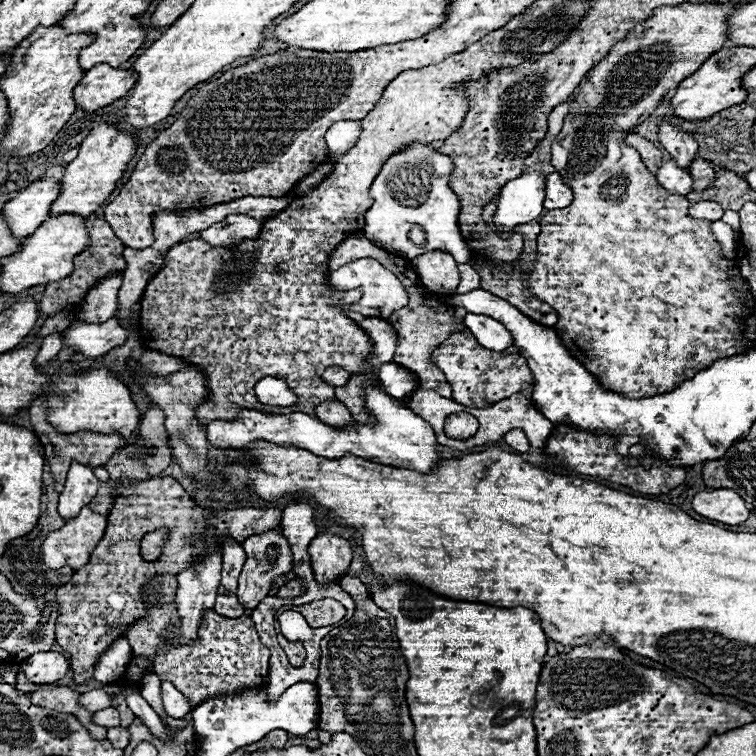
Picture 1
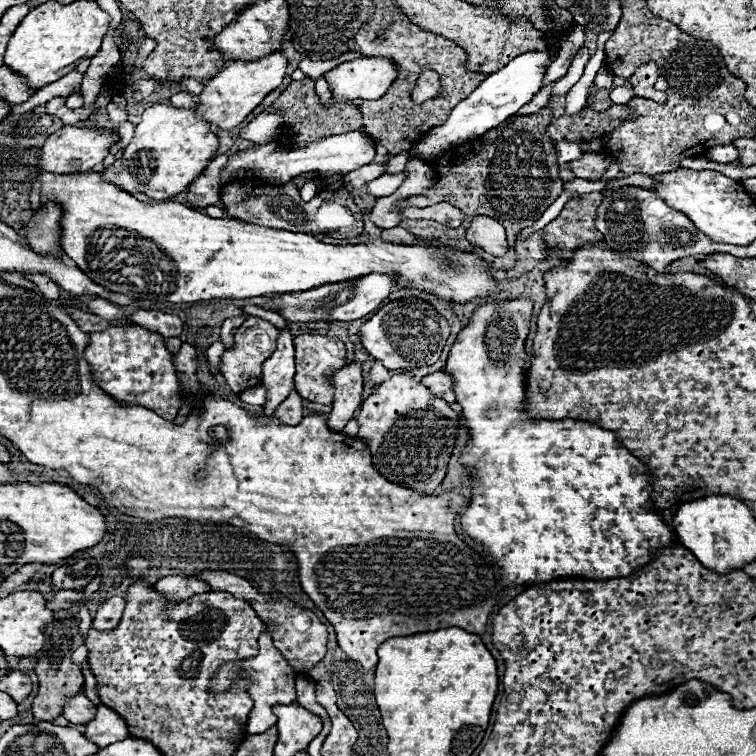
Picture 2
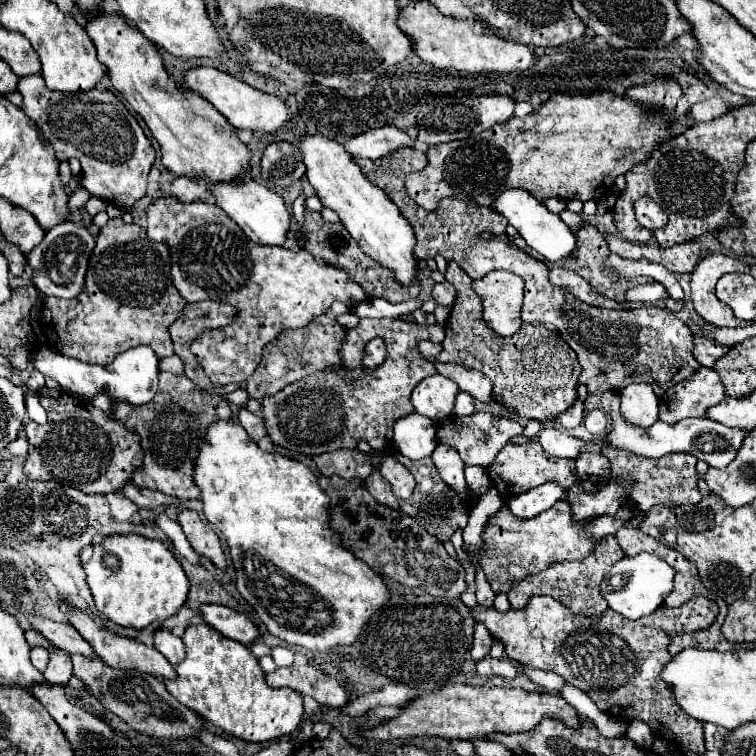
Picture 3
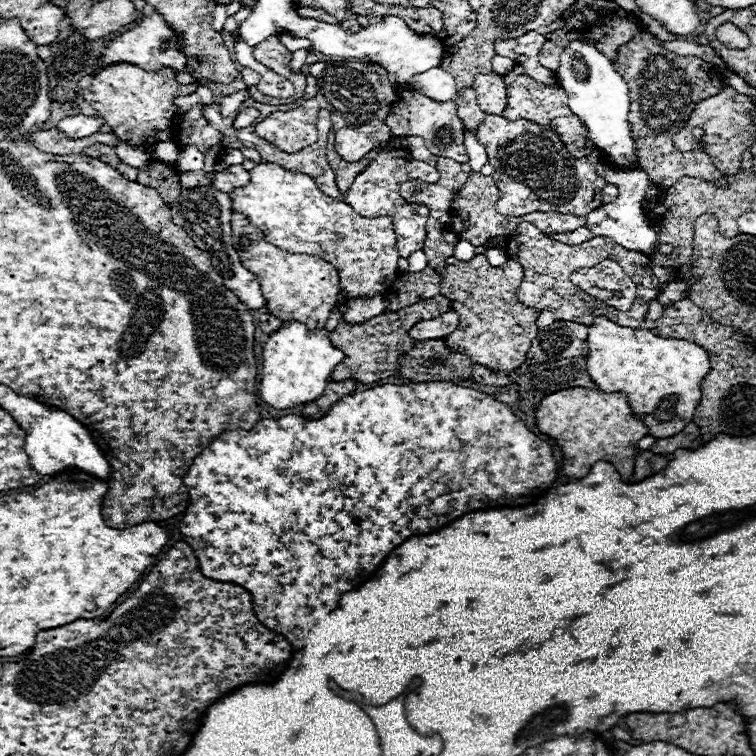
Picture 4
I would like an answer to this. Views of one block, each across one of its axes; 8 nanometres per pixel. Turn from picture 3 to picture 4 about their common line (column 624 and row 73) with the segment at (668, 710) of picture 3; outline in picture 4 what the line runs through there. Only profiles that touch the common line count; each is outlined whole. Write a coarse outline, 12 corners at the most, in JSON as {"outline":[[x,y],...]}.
{"outline":[[638,32],[614,66],[628,84],[638,168],[656,184],[724,182],[672,136],[720,72]]}

